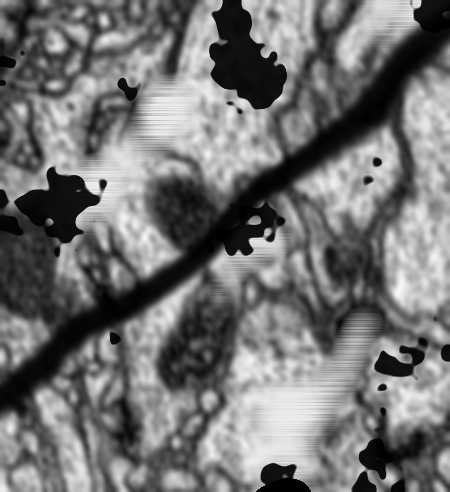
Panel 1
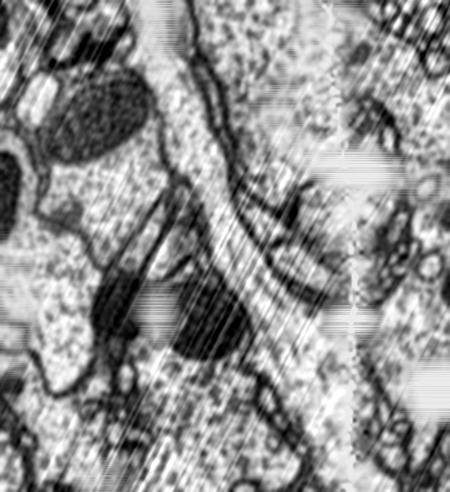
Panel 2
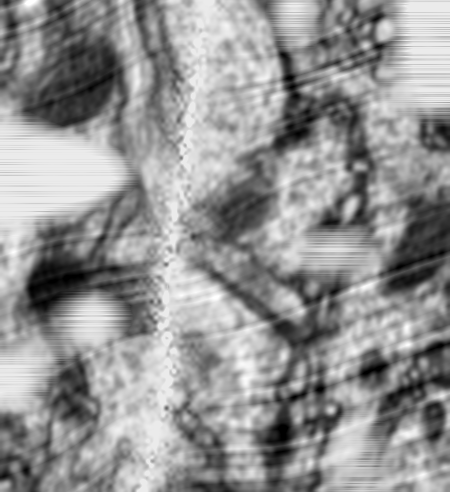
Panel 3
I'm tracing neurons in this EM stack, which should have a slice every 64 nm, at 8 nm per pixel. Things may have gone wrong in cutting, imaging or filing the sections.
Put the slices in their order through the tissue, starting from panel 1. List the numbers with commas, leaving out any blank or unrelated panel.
1, 3, 2

